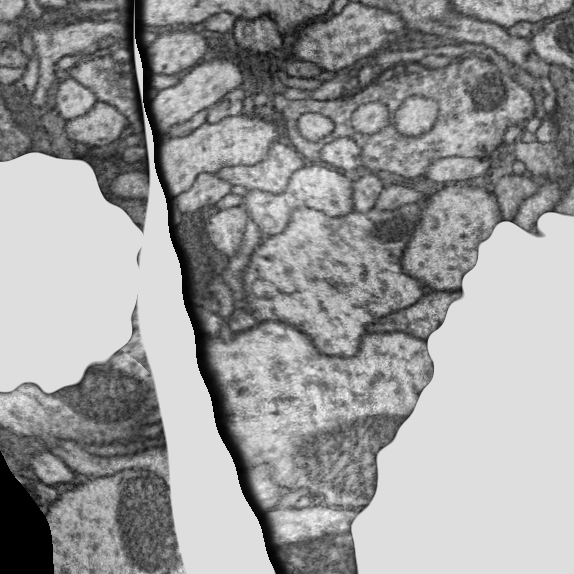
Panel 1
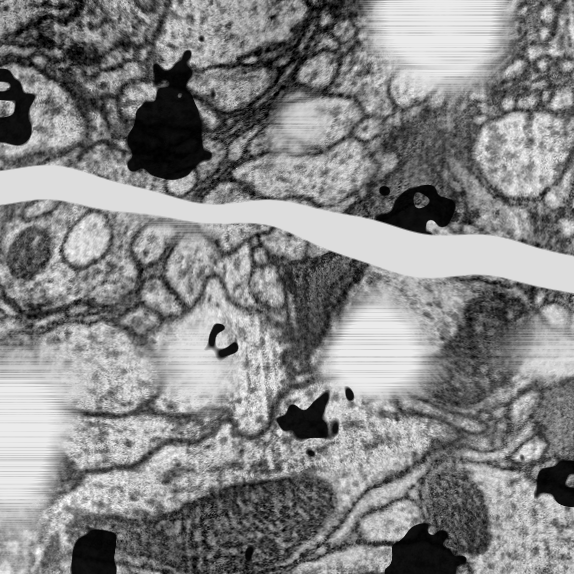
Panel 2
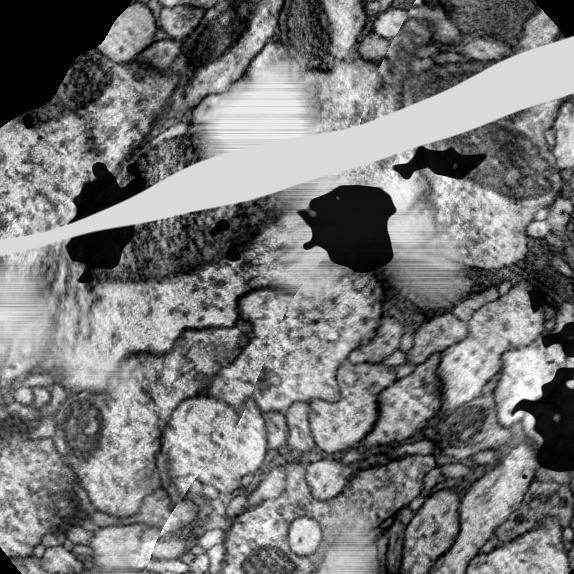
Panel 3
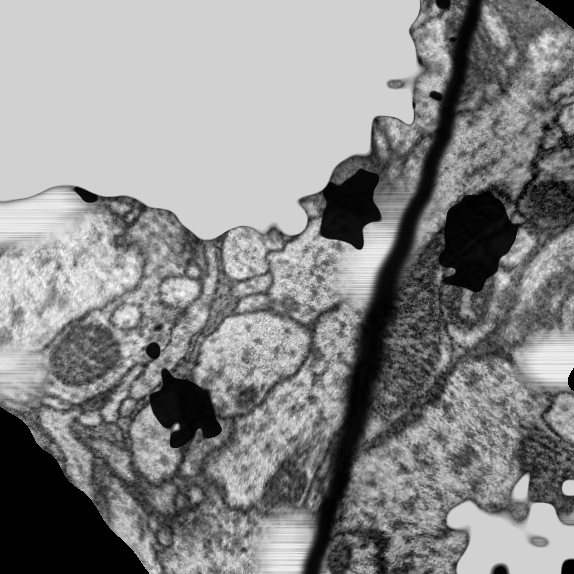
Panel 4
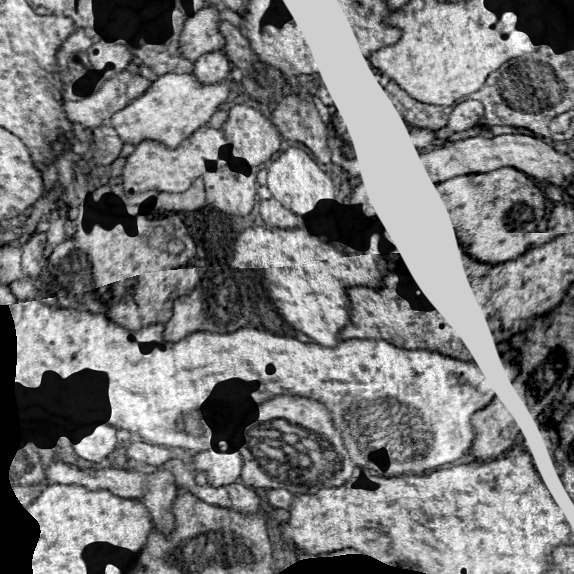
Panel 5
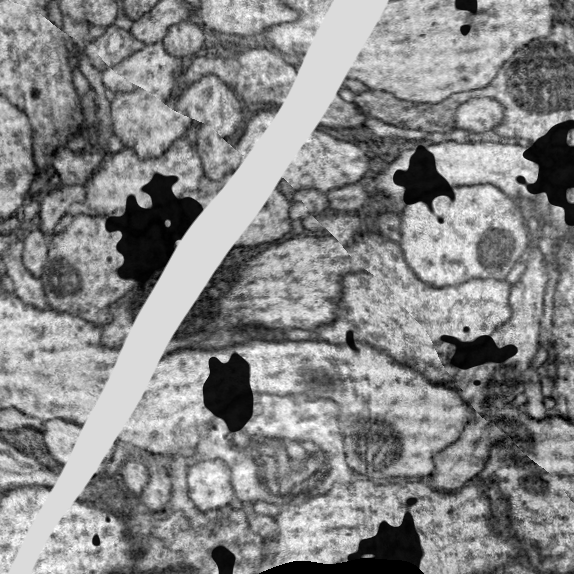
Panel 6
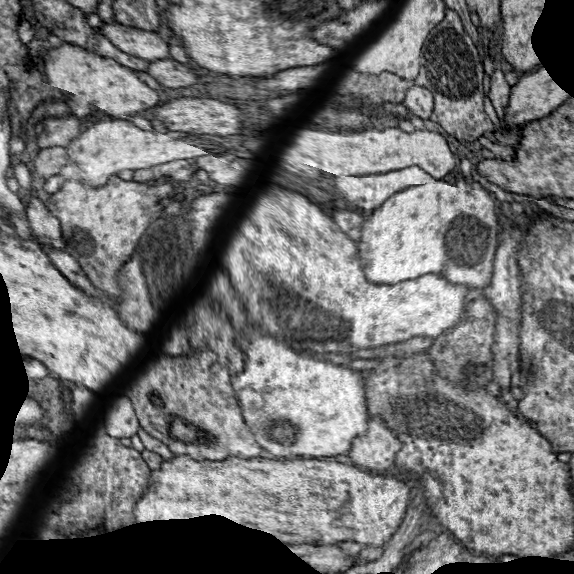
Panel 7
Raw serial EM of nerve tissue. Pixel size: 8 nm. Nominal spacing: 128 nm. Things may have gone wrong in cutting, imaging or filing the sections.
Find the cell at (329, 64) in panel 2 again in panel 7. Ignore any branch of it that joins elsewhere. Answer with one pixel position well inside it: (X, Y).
(172, 74)

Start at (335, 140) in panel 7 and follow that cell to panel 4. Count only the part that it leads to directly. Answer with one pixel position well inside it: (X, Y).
(160, 436)

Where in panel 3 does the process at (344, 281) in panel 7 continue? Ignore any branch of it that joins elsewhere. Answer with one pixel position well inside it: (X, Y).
(107, 439)

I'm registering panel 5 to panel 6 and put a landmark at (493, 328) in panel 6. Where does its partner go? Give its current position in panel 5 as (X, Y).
(550, 295)

